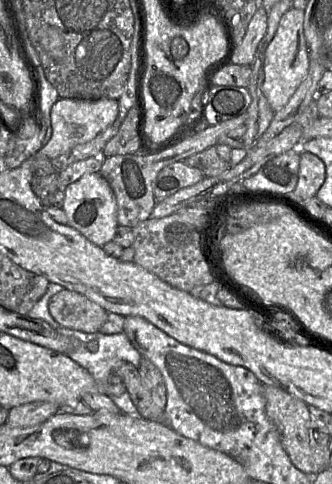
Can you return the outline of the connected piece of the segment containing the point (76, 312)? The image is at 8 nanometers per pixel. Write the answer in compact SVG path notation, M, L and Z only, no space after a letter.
M66 288L50 299L49 311L63 327L85 333L99 332L108 316L95 302Z

